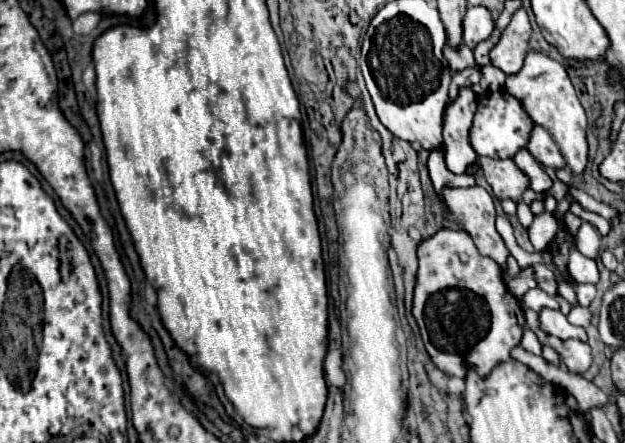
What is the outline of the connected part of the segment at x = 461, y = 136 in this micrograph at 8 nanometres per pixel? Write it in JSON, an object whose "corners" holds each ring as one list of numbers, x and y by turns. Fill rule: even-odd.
{"corners":[[469,86,461,88,457,98,447,106,443,116,445,162,453,174,463,174,465,168,477,160,469,144,469,128,477,110,477,99]]}

